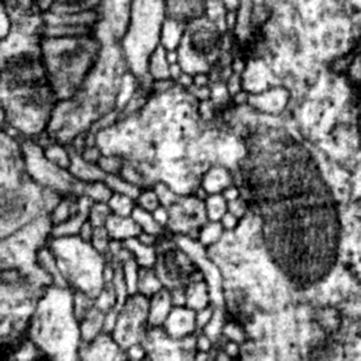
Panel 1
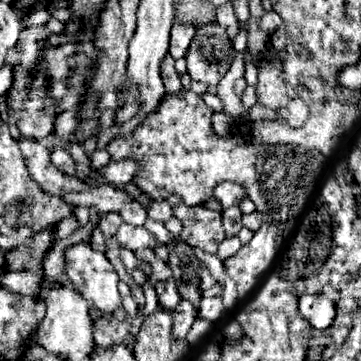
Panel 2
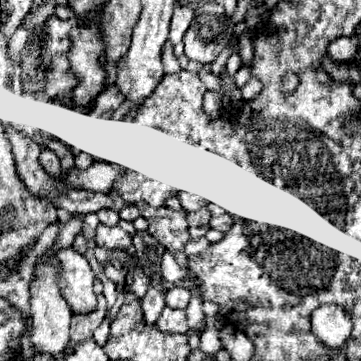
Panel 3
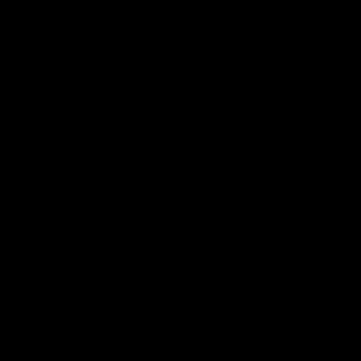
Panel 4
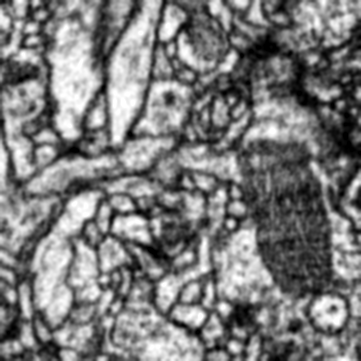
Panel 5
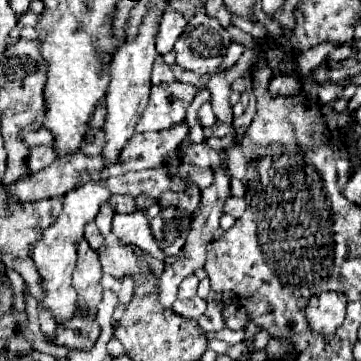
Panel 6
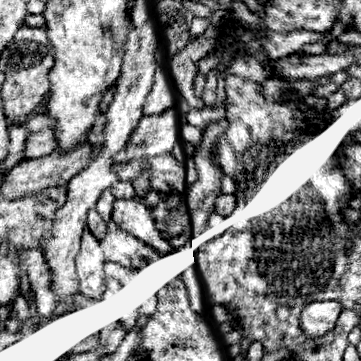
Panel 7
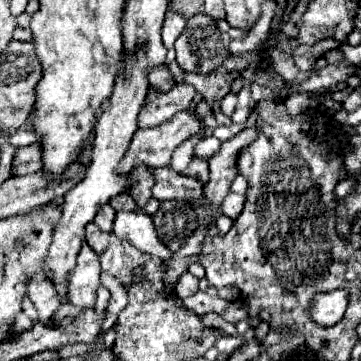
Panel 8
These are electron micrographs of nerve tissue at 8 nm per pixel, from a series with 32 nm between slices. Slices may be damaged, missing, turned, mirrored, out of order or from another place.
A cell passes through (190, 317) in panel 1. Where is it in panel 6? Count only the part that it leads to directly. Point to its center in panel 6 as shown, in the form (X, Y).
(194, 309)

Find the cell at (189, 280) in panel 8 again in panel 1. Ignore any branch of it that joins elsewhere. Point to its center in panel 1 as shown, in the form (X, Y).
(197, 293)

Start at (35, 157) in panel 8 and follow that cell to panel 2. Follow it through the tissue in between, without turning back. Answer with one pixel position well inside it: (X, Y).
(62, 158)

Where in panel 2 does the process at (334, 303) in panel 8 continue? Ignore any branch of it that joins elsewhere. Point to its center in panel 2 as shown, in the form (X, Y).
(317, 310)

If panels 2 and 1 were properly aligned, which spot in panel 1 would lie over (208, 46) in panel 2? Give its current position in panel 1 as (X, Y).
(197, 37)

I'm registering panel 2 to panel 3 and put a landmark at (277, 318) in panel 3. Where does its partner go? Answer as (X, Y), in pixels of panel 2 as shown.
(264, 301)

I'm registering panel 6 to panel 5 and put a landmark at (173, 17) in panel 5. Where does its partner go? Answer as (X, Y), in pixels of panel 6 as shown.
(172, 28)

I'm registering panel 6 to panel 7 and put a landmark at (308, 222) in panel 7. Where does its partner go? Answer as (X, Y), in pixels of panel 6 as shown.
(306, 202)

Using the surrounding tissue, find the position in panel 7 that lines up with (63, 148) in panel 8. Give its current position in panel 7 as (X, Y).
(70, 133)

